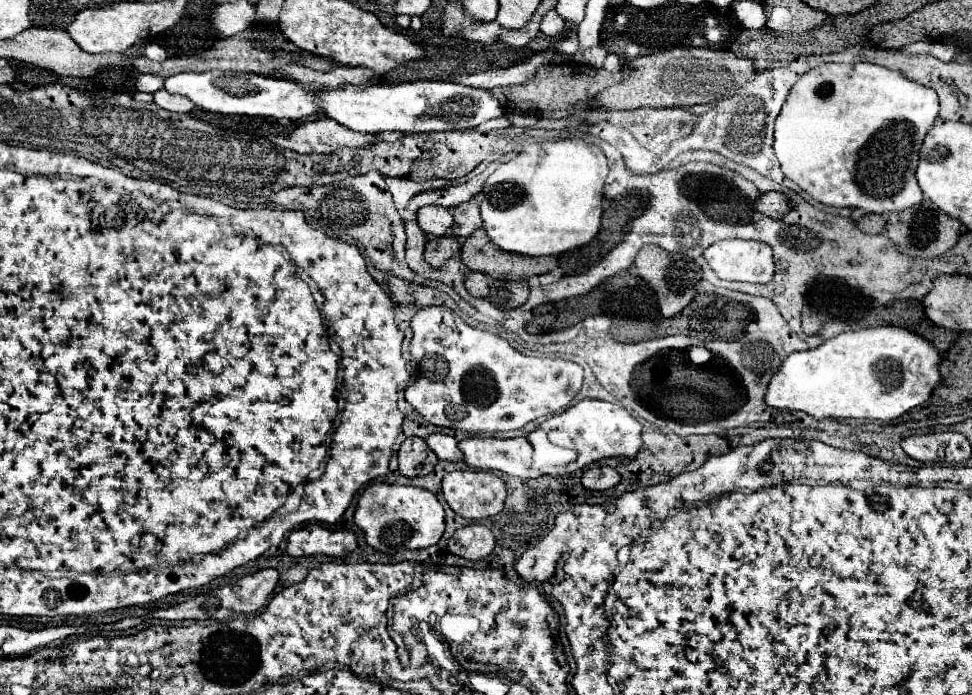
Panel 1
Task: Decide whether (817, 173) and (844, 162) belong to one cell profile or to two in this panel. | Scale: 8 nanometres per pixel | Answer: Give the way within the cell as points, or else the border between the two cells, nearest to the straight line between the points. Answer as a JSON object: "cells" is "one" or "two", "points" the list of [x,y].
{"cells":"one","points":[[830,166]]}

